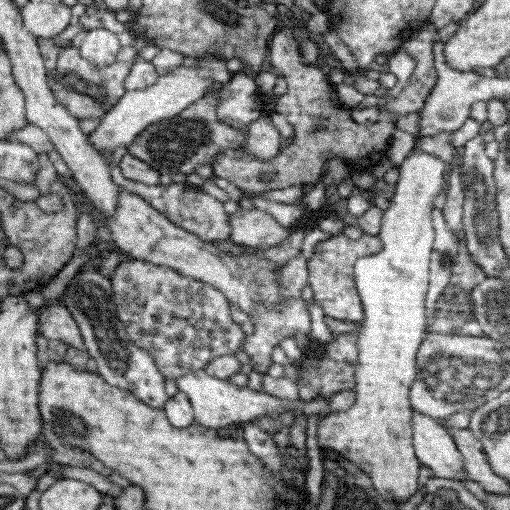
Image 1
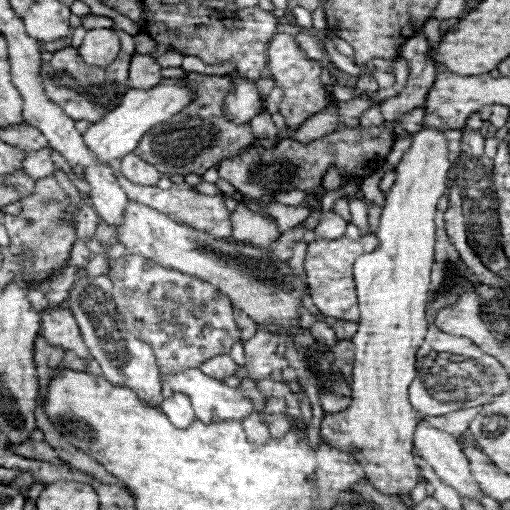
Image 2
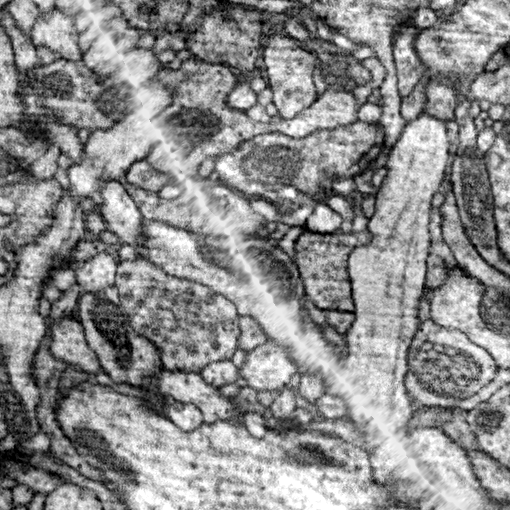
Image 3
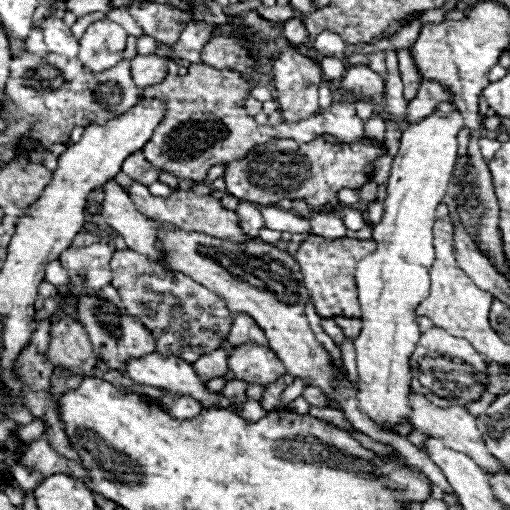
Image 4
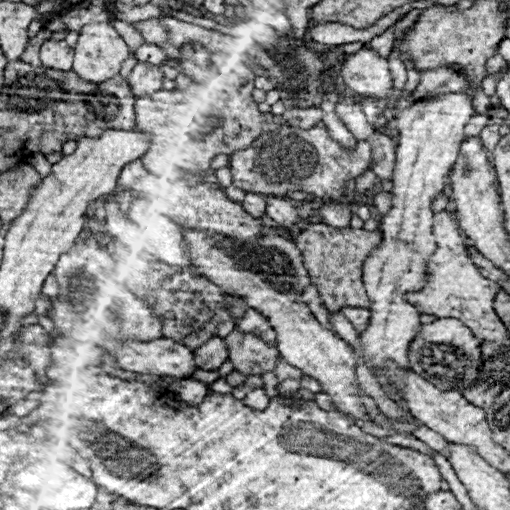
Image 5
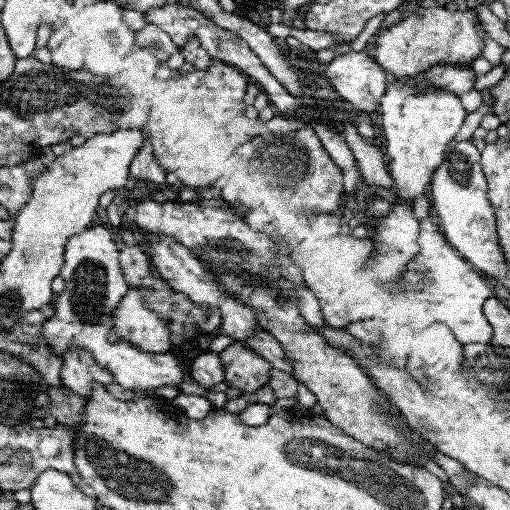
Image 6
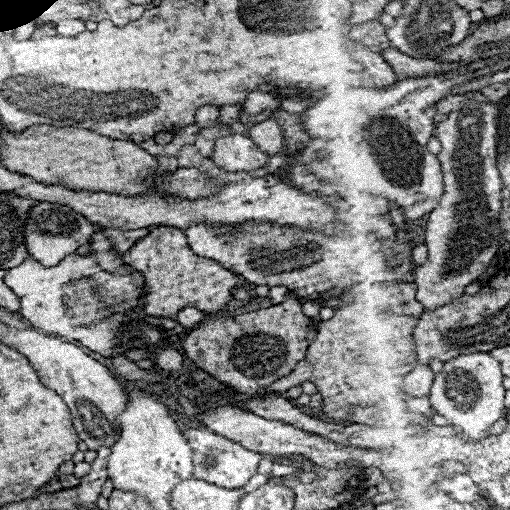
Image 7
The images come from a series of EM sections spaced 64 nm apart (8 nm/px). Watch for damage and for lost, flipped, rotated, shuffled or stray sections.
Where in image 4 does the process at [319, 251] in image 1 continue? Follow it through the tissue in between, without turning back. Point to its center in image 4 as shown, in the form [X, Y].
[329, 266]

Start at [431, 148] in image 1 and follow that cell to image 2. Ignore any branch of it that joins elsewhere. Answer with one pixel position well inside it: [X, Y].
[454, 136]

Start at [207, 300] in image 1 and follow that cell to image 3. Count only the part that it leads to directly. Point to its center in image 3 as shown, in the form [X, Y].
[192, 327]

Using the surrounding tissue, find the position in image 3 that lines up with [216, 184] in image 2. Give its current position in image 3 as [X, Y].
[209, 178]

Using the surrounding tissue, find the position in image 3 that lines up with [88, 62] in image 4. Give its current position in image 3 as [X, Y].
[94, 69]

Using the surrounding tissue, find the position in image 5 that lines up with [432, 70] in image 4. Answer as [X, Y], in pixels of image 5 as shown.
[436, 60]

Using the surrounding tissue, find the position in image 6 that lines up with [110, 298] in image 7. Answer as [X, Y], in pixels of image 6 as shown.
[397, 274]

